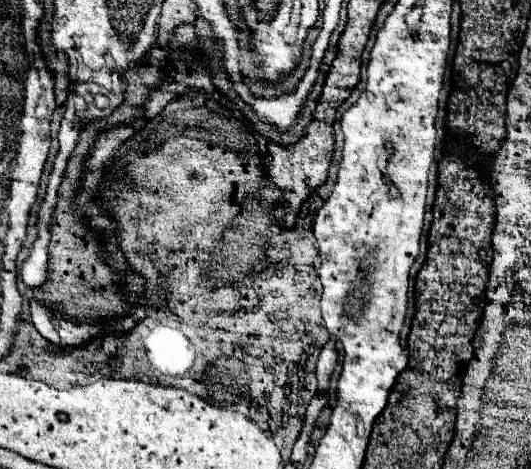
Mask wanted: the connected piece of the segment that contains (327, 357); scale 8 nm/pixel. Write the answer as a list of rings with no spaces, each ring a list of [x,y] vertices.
[[[327,341],[321,349],[319,361],[317,361],[317,379],[319,379],[319,387],[327,387],[329,385],[329,375],[333,373],[337,365],[337,349],[333,341]]]

